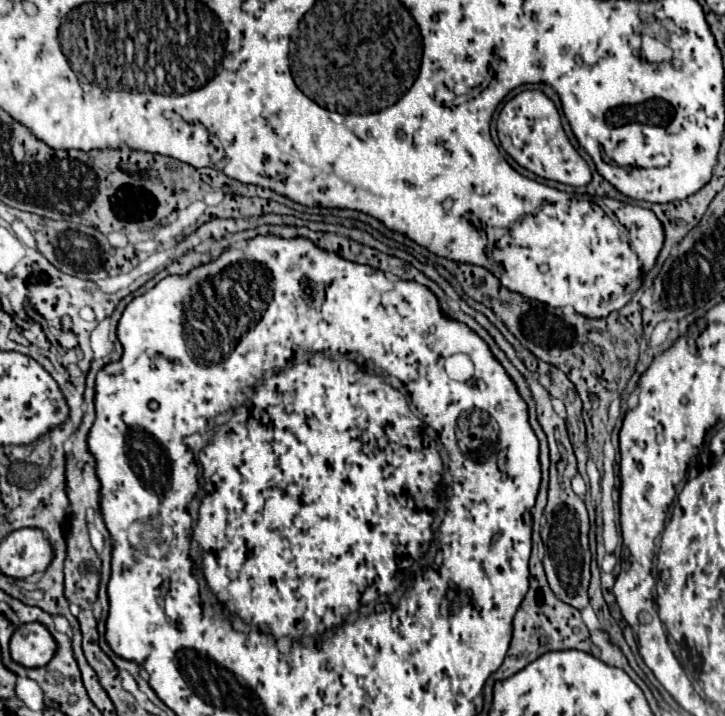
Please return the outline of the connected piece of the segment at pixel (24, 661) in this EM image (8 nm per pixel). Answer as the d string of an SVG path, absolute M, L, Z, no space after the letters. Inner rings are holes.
M40 622L22 624L10 640L12 658L26 668L46 666L52 660L54 652L56 640L48 632L48 628Z

